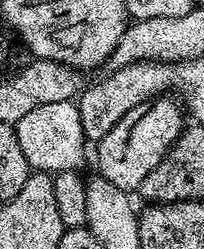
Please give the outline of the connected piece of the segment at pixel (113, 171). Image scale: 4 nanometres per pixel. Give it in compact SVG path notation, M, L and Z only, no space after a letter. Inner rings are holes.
M153 98L147 104L140 104L126 113L122 122L118 122L118 126L114 126L114 130L110 130L110 134L106 134L95 145L95 171L102 179L118 186L119 190L129 194L135 193L146 174L150 174L150 170L154 170L154 166L162 162L162 158L185 127L185 113L175 99Z

